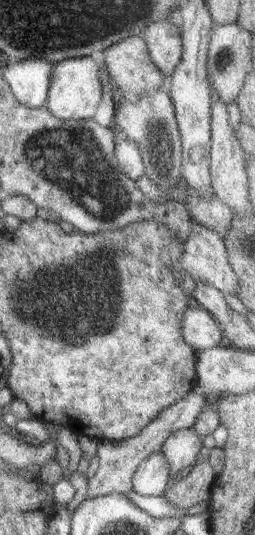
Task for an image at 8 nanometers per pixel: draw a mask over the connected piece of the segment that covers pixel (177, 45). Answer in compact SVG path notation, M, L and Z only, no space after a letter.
M163 19L151 22L144 28L143 37L152 62L166 77L170 76L180 64L182 56L180 28Z

